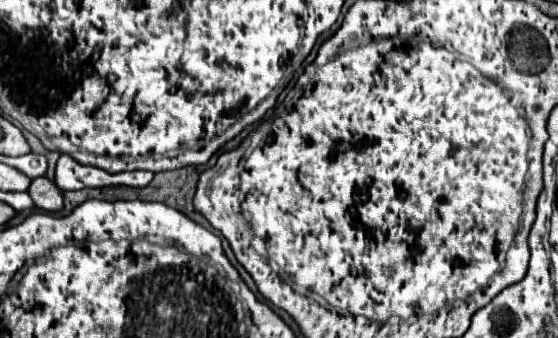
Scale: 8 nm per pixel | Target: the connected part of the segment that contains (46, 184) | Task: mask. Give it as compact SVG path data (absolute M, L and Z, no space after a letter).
M37 177L33 179L29 187L29 195L33 197L35 205L45 211L61 211L63 209L63 191L55 187L53 181L47 177Z

